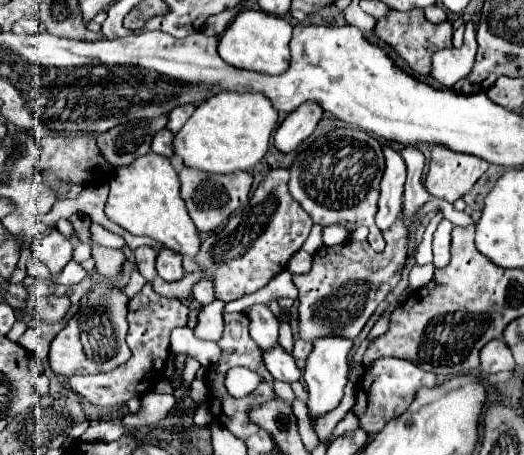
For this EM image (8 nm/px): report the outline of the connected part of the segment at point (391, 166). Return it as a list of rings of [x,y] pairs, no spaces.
[[[384,146],[384,156],[386,172],[380,182],[380,200],[376,212],[376,226],[380,230],[388,230],[398,220],[402,212],[402,194],[406,182],[406,164],[402,156],[390,146]]]

